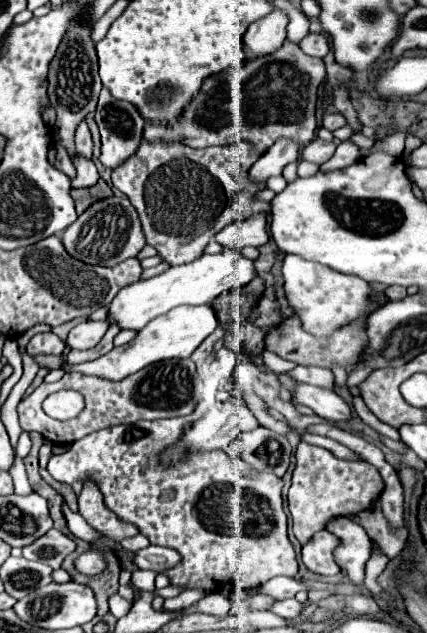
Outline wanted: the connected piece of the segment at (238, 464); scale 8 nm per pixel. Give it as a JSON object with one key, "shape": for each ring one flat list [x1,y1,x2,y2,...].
{"shape":[[201,402,193,414,183,418,167,420,139,420,135,424,123,424,115,428,105,428,93,432,71,444,69,450,51,456,47,470,49,474,65,484,73,482,95,482,103,494,103,502,119,520,127,524,137,524,139,532,149,538,151,544,173,548,181,554,181,562,175,568,167,568,165,574,171,586,181,586,185,590,219,590,221,582,233,582,237,588,253,590,275,576,295,578,299,564,295,550,287,538,287,518,283,512,281,488,283,480,273,474,259,474,251,466,243,464,239,458,231,458,225,452,203,452,189,456,175,466,159,466,157,456,161,448,167,448,181,438,183,430,205,412]]}

